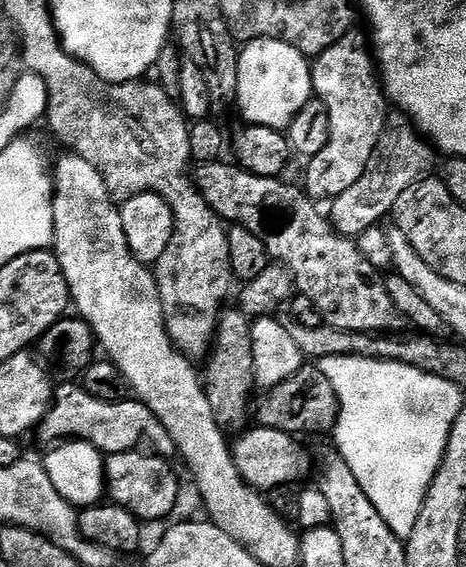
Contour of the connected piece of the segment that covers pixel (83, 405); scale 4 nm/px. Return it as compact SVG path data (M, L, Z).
M59 385L54 392L54 400L50 403L50 410L37 427L39 434L46 444L54 444L59 440L81 440L92 444L103 455L119 454L125 450L136 450L145 445L151 451L163 456L175 453L172 436L160 424L160 420L151 410L140 401L127 400L125 402L109 402L108 400L96 400L83 390L81 385L74 386Z

